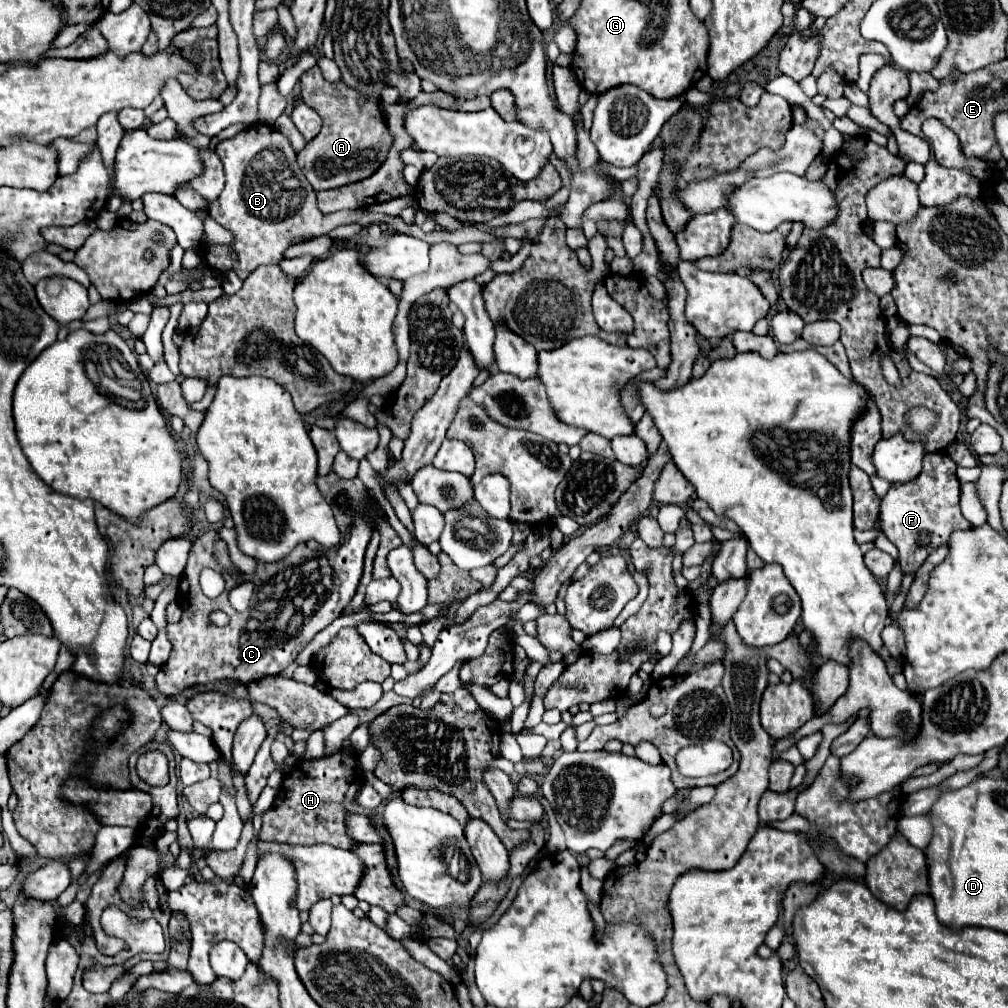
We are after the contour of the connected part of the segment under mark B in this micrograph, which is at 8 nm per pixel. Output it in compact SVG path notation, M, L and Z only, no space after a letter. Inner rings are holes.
M267 124L249 126L241 130L237 136L217 142L215 152L223 160L227 182L221 196L209 206L209 216L233 234L233 242L227 246L209 246L205 254L213 250L217 262L223 264L223 270L233 270L241 280L245 280L249 272L261 264L279 264L283 260L283 252L289 246L293 246L295 240L311 240L315 236L329 234L337 226L351 222L359 222L363 226L390 223L401 233L418 237L429 244L449 242L458 247L469 242L492 243L496 240L492 234L481 232L471 226L463 226L452 232L433 230L424 233L420 227L407 224L400 216L379 212L363 214L361 210L341 210L335 214L323 214L317 208L315 190L307 182L307 178L303 178L303 172L297 166L295 150L291 148L289 140L279 130L273 130L273 126ZM263 158L273 158L273 164L267 164ZM231 254L235 254L237 260L233 260Z

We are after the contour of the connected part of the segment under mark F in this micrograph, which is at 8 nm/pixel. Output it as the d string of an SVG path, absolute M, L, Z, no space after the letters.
M925 454L921 474L899 486L891 486L881 500L881 526L885 536L899 550L899 568L903 574L915 574L931 550L949 542L955 530L973 528L959 510L961 484L957 480L957 464L945 454Z

